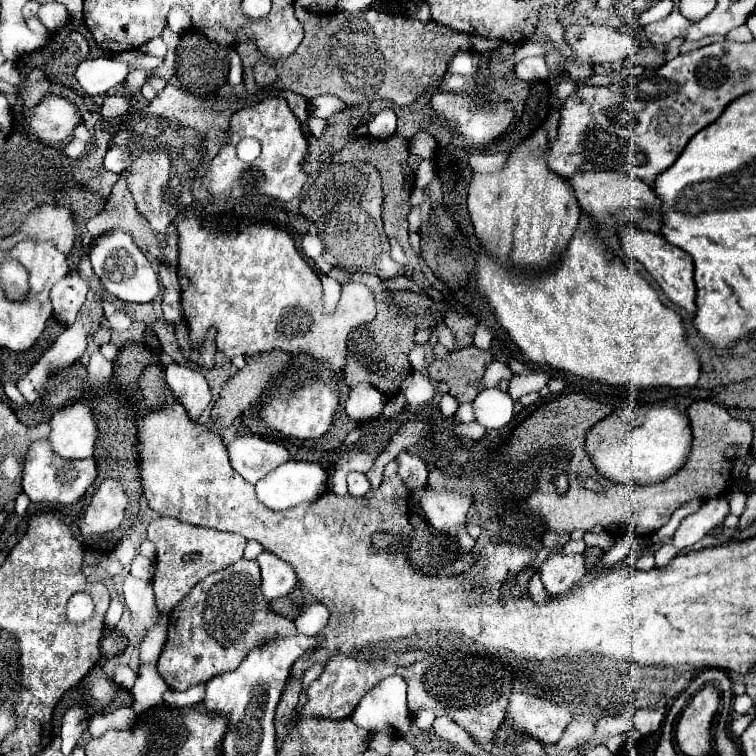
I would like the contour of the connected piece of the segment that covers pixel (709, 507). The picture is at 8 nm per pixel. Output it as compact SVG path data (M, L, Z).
M726 497L708 499L696 513L688 515L686 519L682 519L682 523L678 525L676 533L672 535L672 541L668 543L668 547L674 549L674 551L682 551L686 547L692 547L710 529L720 525L728 513L730 511L728 511Z

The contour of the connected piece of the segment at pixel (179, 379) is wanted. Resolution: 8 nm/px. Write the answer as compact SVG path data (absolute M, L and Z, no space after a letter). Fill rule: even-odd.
M172 363L166 367L166 383L180 399L180 403L188 409L190 419L198 421L202 411L208 407L212 393L200 371L194 371L186 365Z

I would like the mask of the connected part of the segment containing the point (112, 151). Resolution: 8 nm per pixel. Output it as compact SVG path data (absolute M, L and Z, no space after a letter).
M110 147L104 157L104 169L112 173L122 173L128 167L128 163L132 163L132 155L130 151L120 147Z

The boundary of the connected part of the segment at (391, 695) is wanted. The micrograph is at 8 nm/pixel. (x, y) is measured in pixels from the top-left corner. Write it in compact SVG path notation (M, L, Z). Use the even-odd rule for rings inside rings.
M392 675L380 681L356 707L352 721L370 733L404 735L410 731L412 715L406 707L406 681Z

